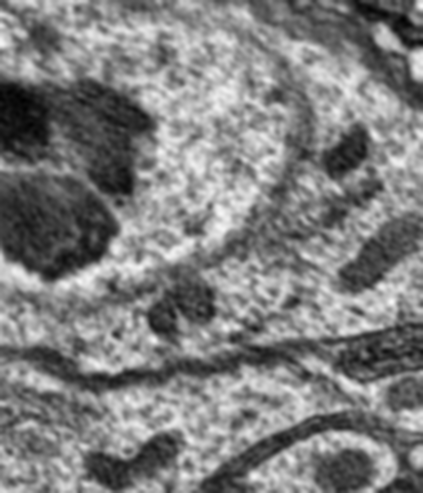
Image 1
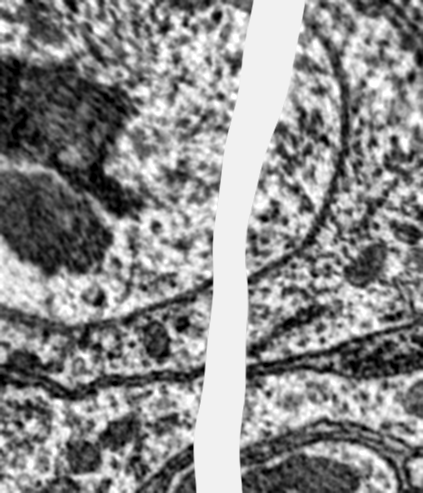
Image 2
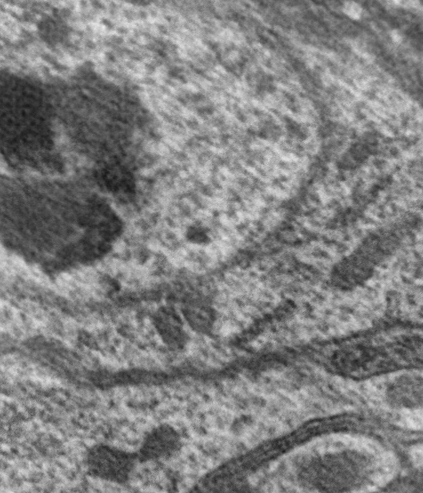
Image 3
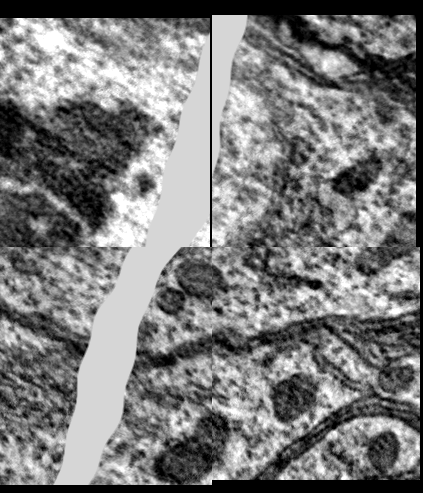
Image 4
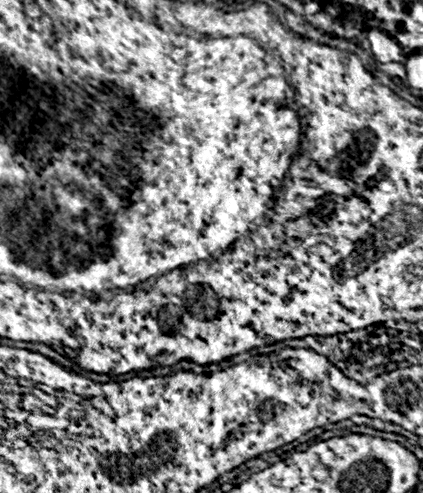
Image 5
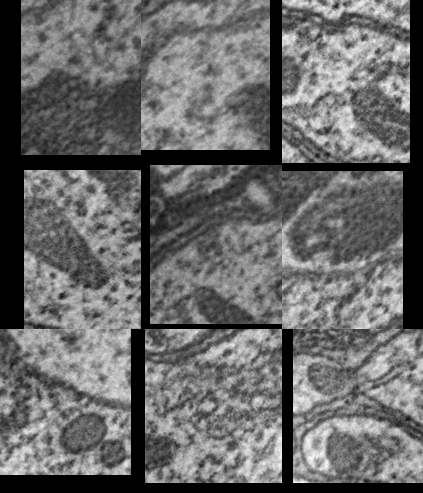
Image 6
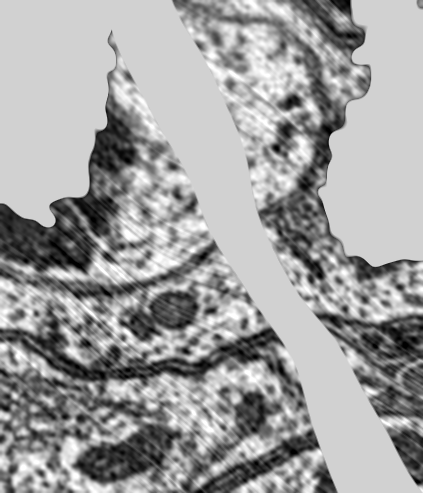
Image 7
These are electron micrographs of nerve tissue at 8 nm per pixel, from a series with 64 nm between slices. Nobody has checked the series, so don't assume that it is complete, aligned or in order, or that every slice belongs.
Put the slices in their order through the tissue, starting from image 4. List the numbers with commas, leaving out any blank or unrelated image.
4, 6, 7, 5, 1, 3, 2

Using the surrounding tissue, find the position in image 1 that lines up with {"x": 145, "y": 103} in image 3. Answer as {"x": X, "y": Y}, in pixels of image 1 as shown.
{"x": 144, "y": 108}

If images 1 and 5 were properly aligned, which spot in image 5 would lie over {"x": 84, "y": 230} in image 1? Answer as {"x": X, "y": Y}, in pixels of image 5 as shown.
{"x": 92, "y": 234}

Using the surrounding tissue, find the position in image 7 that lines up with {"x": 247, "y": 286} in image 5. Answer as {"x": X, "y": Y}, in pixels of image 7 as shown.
{"x": 230, "y": 285}

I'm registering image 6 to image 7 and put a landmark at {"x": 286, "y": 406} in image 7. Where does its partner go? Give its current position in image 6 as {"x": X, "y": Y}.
{"x": 408, "y": 384}

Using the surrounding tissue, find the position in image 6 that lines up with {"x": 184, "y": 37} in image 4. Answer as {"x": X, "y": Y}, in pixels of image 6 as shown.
{"x": 207, "y": 9}

